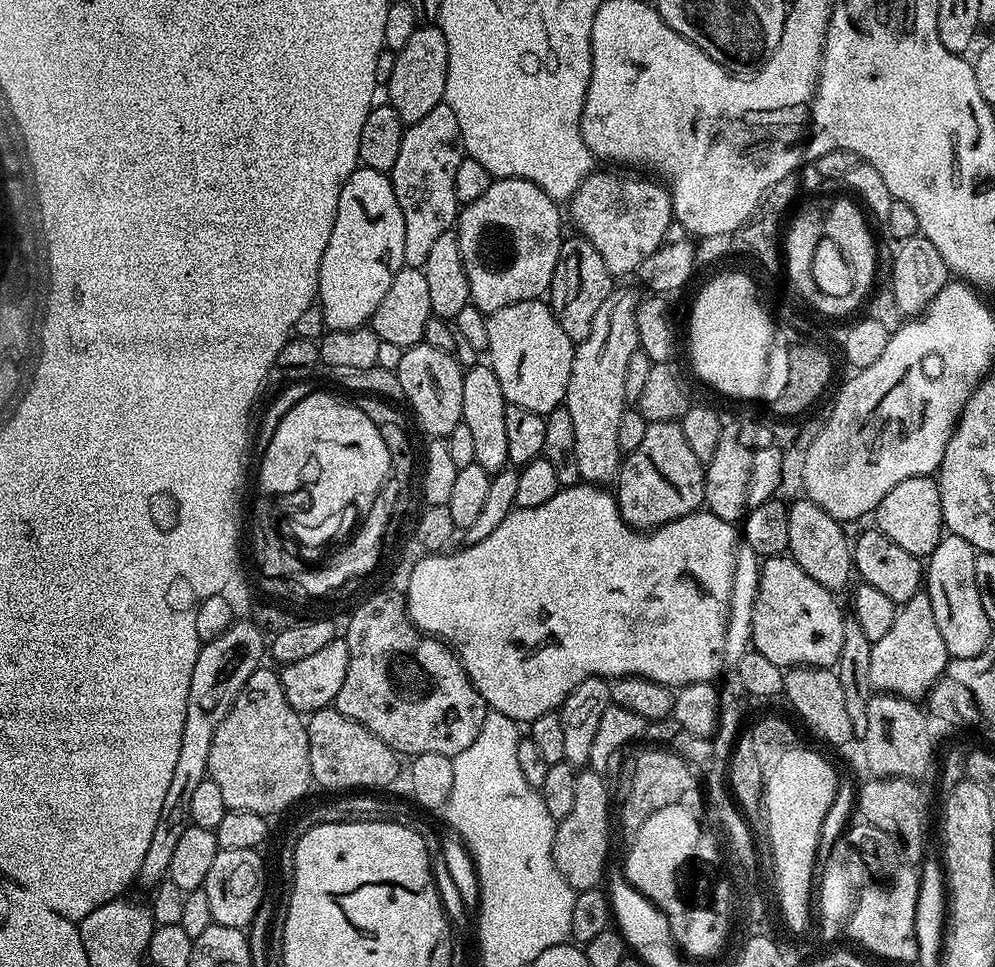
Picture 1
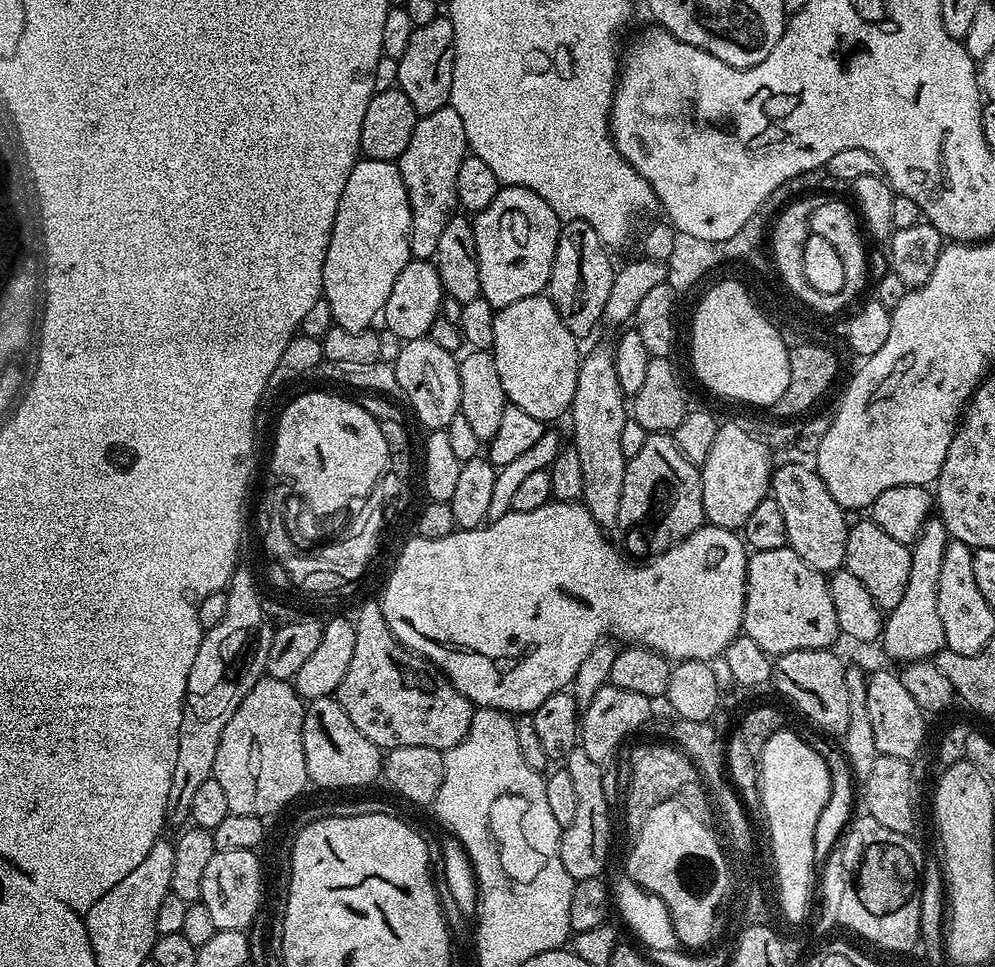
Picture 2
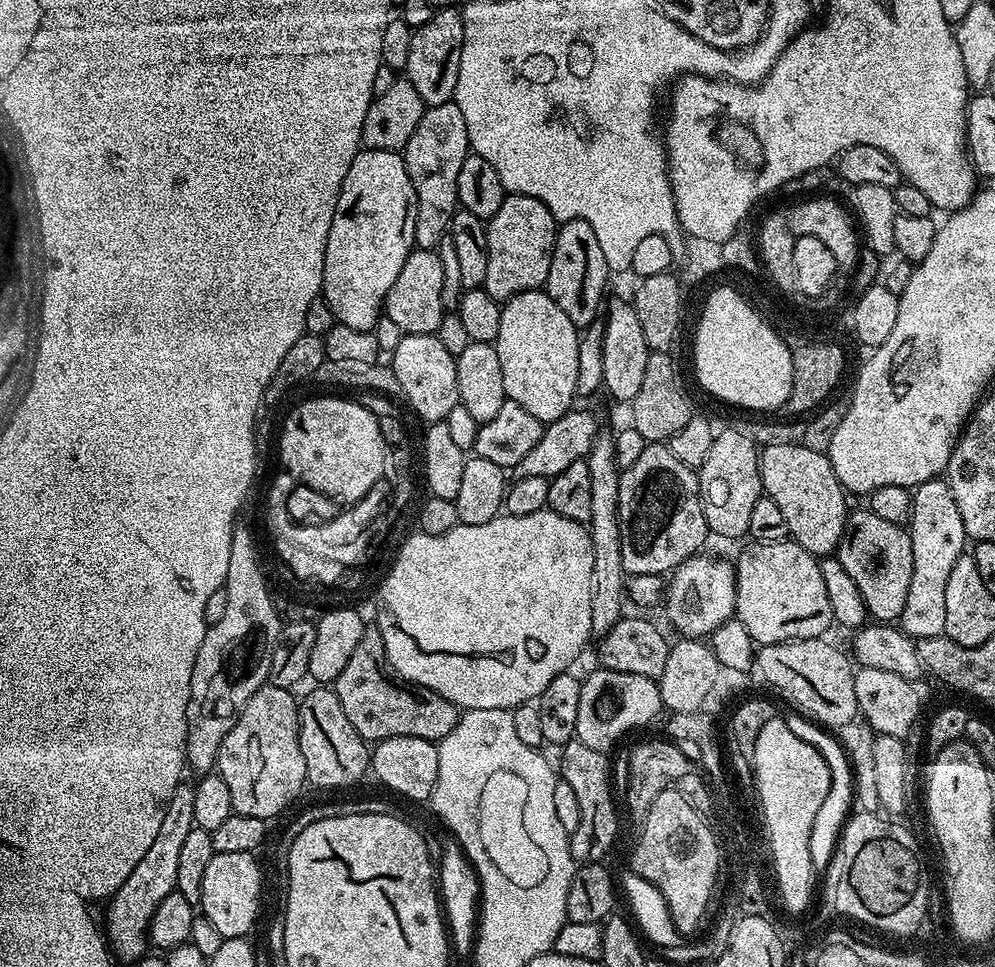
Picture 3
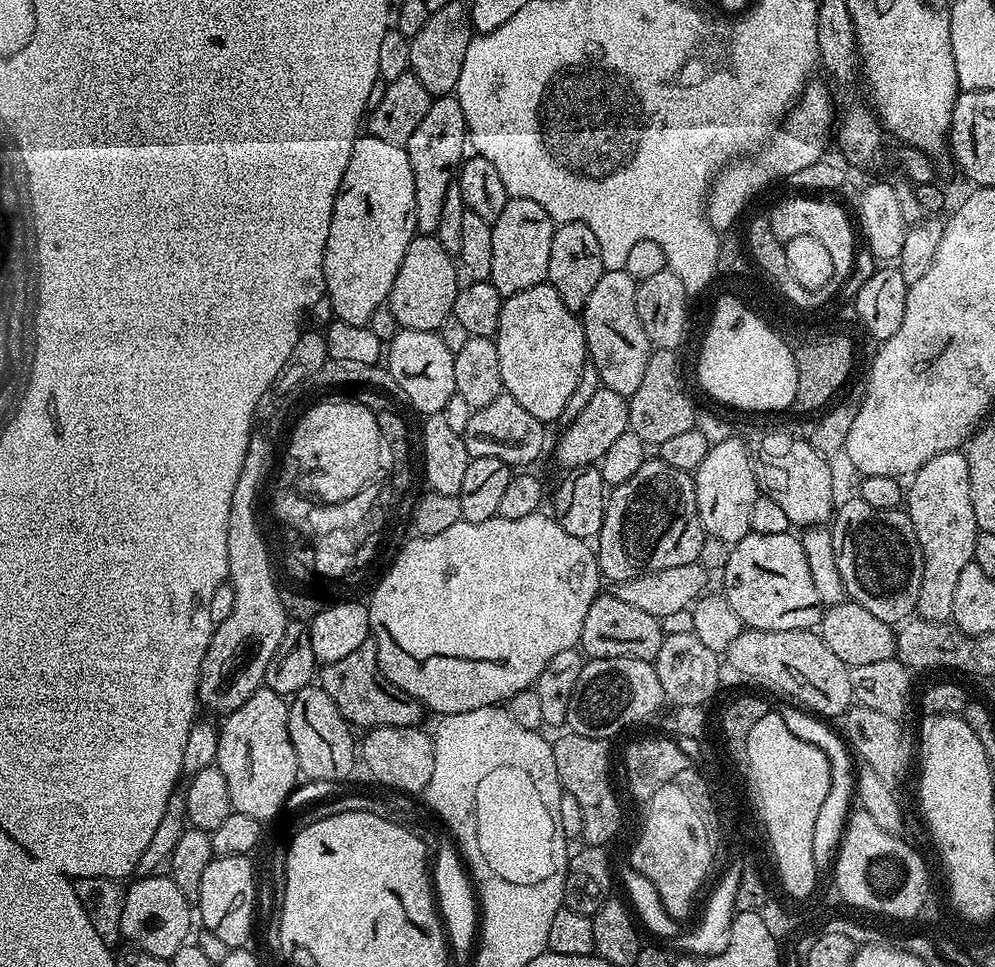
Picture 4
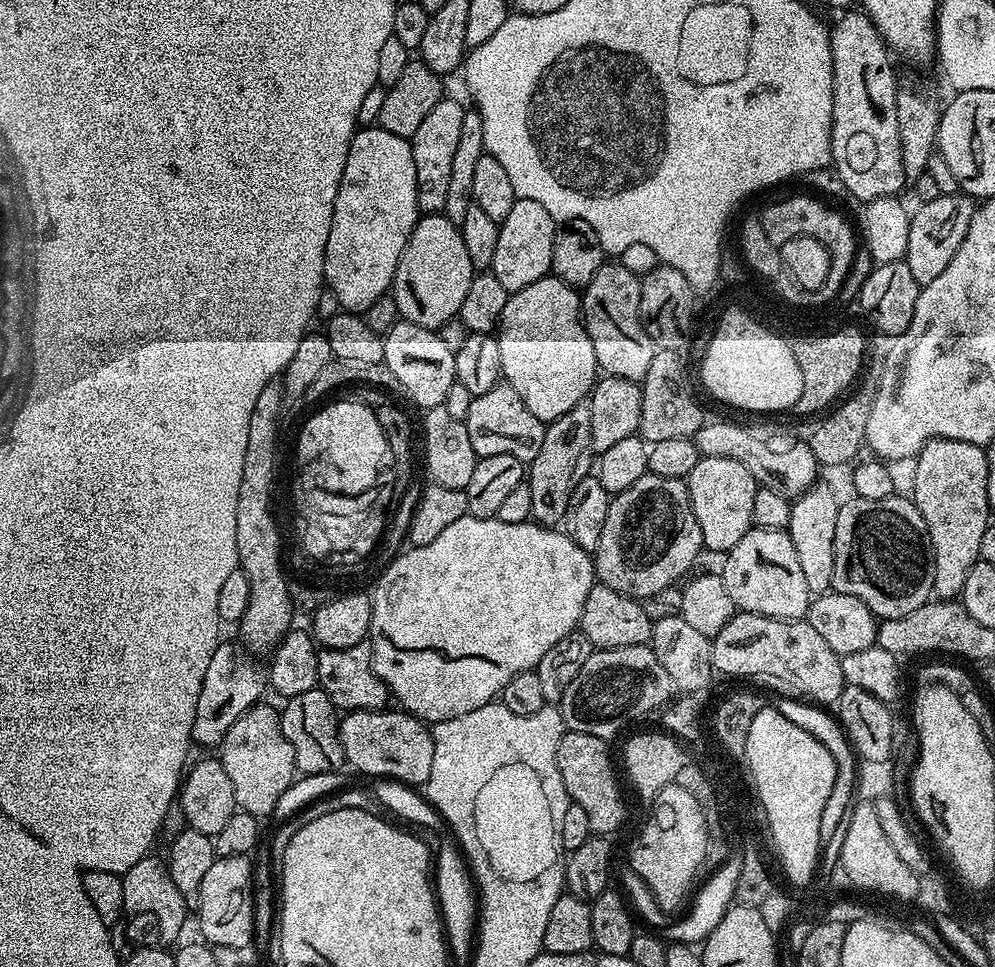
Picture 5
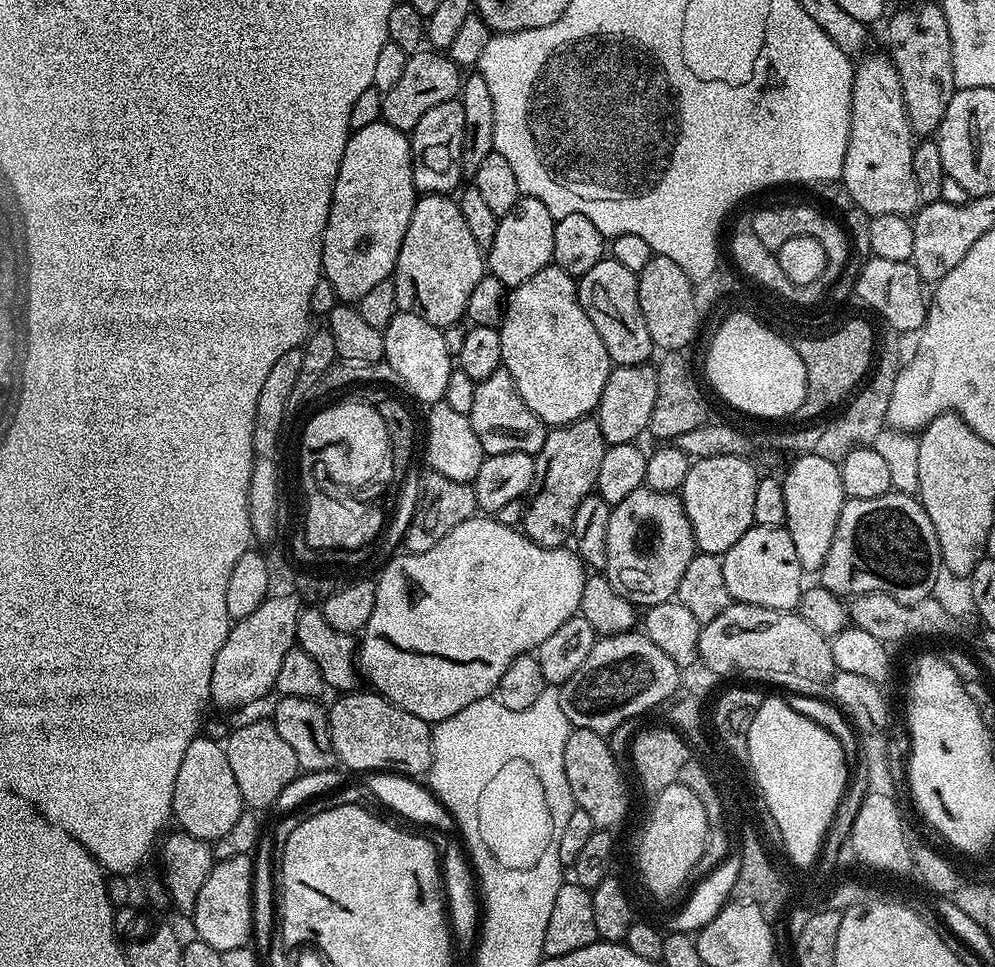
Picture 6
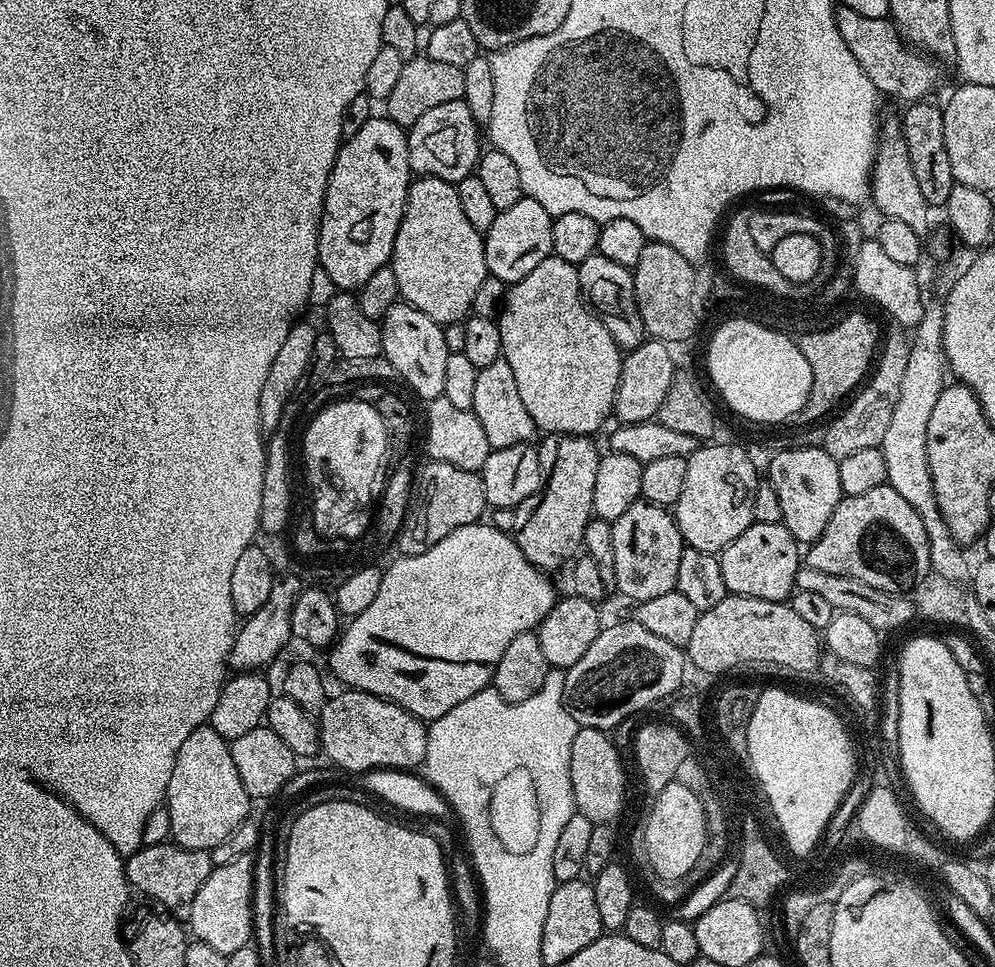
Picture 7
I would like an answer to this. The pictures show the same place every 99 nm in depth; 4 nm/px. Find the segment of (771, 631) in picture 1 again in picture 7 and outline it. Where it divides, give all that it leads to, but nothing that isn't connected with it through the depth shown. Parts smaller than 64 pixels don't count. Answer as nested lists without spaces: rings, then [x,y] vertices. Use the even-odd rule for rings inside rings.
[[[784,523],[753,524],[719,553],[722,577],[734,596],[787,601],[796,588],[796,571],[802,566],[802,548]]]

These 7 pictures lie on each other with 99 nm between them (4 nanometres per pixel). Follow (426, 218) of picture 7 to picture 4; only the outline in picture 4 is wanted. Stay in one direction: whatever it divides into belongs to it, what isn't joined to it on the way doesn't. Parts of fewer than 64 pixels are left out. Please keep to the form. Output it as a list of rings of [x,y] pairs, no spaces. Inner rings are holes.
[[[435,236],[412,237],[406,254],[402,254],[402,266],[398,266],[398,278],[388,295],[387,307],[401,328],[436,332],[442,322],[452,315],[454,298],[462,287],[462,280],[456,277],[458,264],[452,255],[443,249],[442,243]]]

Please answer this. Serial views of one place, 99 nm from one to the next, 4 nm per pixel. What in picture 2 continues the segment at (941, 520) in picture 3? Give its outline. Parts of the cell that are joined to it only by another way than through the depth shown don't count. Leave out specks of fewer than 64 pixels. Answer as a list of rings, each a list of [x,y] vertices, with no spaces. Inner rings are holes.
[[[929,518],[924,523],[922,534],[911,545],[910,582],[906,586],[906,594],[902,594],[902,602],[890,609],[884,621],[882,645],[892,660],[927,660],[945,649],[942,618],[938,618],[938,577],[942,574],[942,554],[946,554],[949,539],[943,521]]]

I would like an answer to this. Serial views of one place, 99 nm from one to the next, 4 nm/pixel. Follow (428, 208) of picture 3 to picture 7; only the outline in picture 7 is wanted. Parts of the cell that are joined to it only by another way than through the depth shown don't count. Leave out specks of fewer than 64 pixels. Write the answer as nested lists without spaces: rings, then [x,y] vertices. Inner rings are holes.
[[[463,99],[434,106],[434,110],[422,114],[422,118],[418,118],[418,122],[414,122],[414,126],[407,129],[407,134],[408,157],[416,176],[442,178],[455,185],[462,178],[475,173],[476,164],[482,155],[482,132]]]

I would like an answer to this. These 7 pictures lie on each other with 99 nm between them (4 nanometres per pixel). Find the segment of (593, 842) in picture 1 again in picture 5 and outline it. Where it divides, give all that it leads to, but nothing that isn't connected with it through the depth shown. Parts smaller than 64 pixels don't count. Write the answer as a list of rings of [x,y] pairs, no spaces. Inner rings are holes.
[[[565,731],[556,747],[558,774],[562,774],[569,801],[586,810],[592,831],[596,834],[613,834],[619,830],[620,823],[624,820],[624,800],[620,797],[620,784],[612,769],[608,744],[609,741],[602,736]]]

